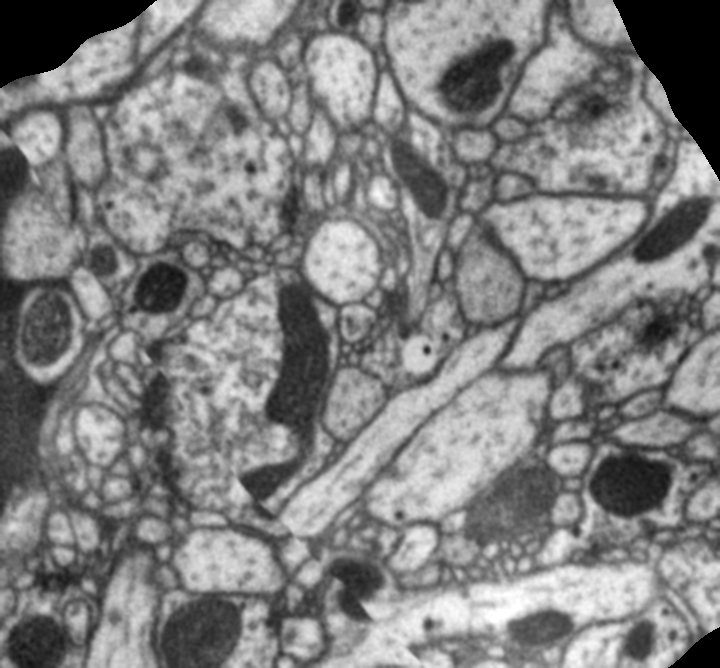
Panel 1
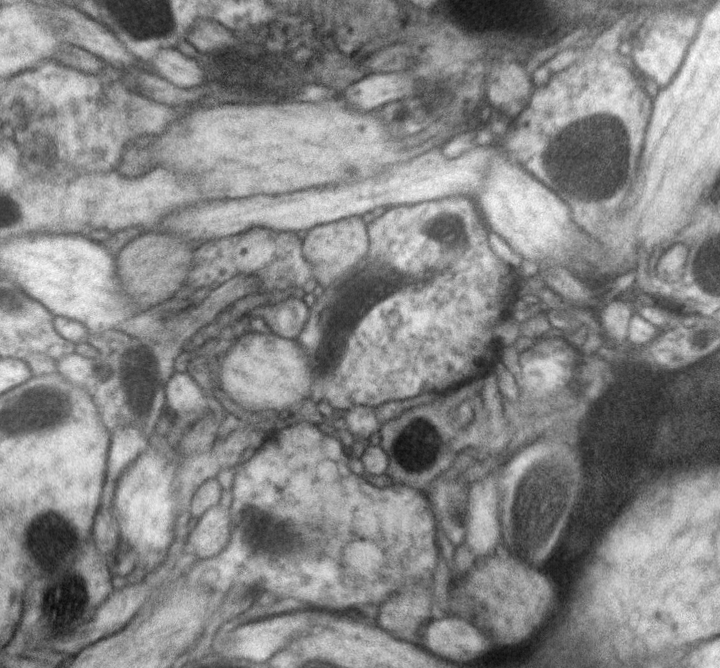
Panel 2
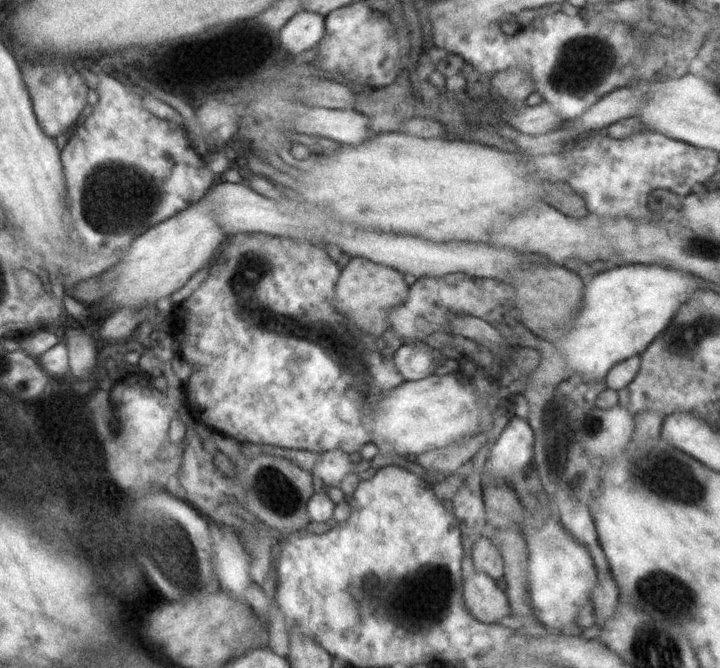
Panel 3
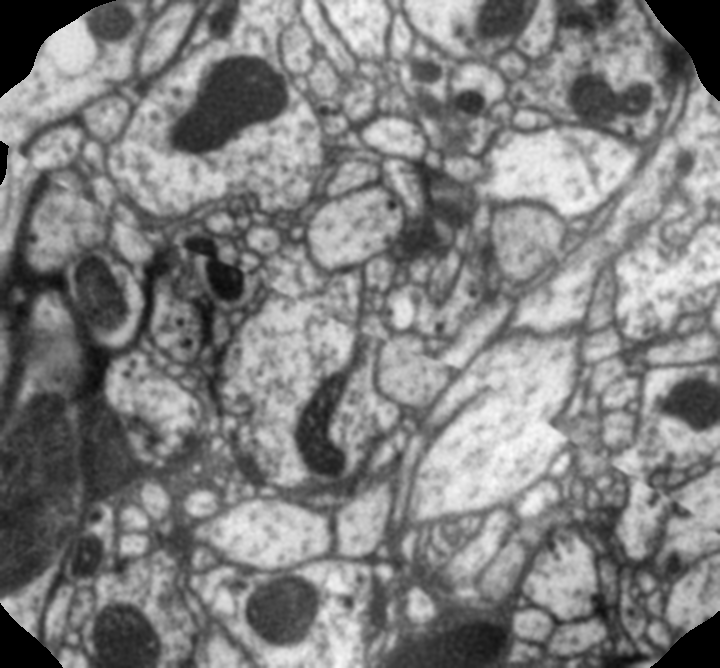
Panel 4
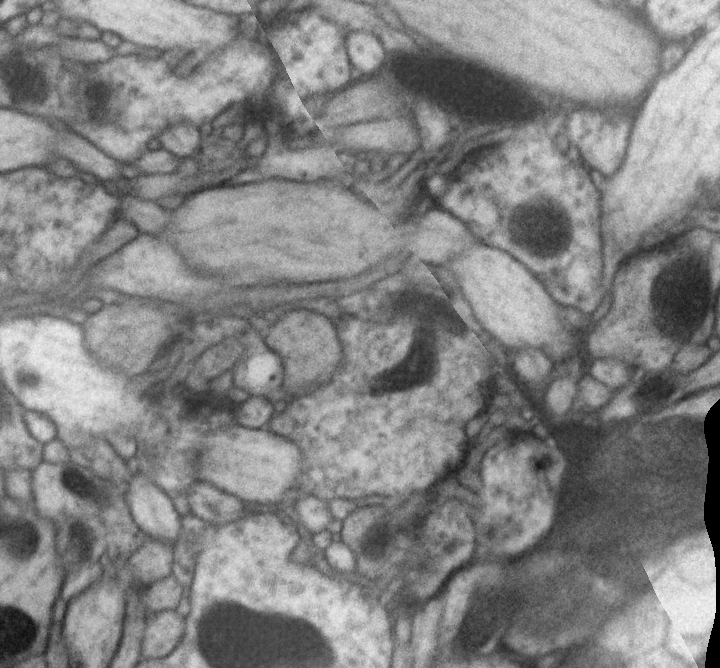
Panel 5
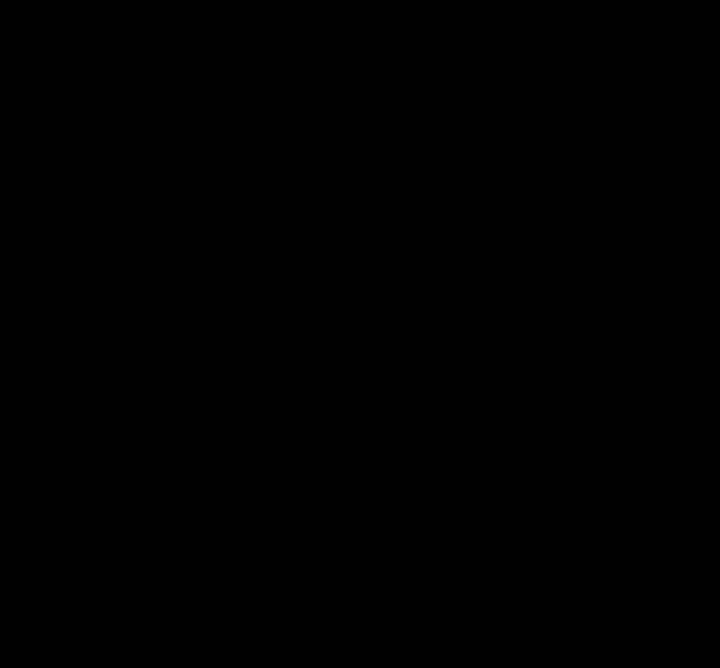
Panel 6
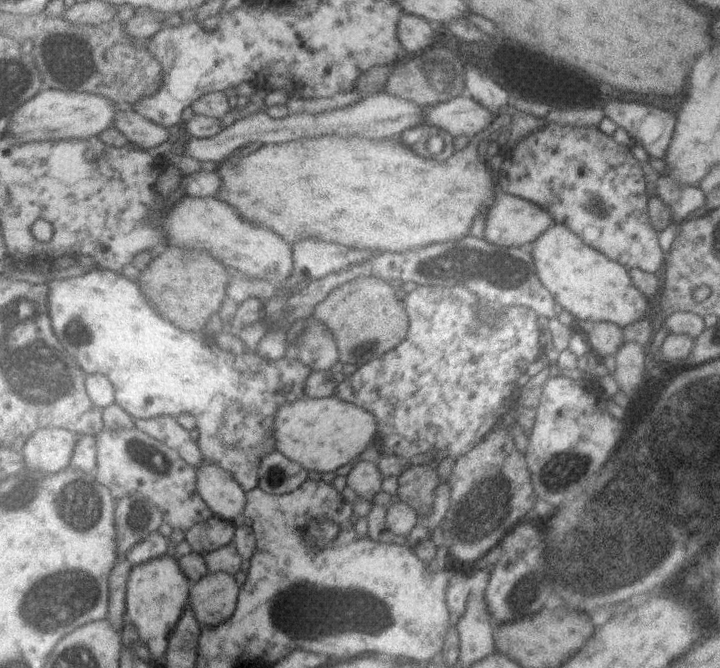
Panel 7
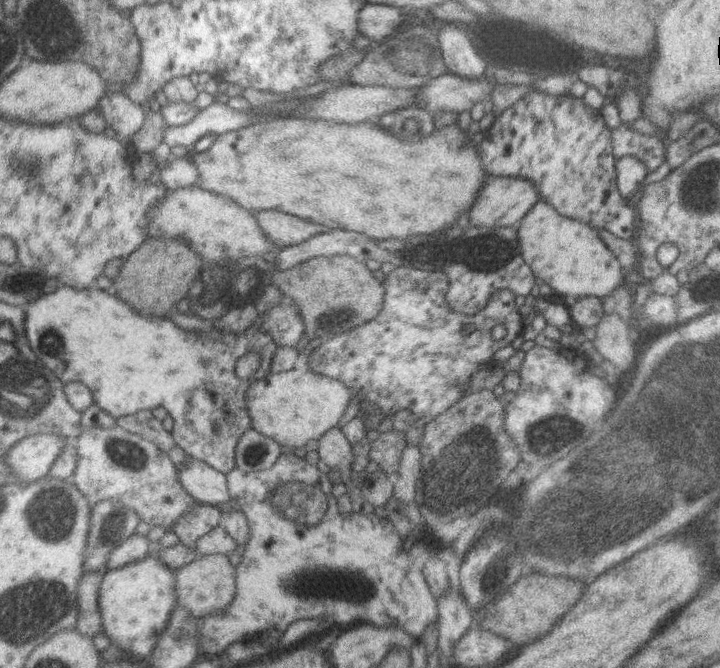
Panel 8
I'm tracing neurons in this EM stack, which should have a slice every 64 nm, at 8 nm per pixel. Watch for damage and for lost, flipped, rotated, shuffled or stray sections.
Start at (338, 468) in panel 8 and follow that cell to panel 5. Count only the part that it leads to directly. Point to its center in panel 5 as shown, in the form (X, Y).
(313, 513)

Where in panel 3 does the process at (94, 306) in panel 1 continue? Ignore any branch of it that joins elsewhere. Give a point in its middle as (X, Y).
(232, 566)

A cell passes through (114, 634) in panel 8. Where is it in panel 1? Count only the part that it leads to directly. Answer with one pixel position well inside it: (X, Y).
(343, 79)

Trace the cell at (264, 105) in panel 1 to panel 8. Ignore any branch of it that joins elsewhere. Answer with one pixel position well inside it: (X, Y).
(206, 584)

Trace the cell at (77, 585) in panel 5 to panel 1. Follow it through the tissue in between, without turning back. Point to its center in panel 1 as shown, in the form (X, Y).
(389, 110)

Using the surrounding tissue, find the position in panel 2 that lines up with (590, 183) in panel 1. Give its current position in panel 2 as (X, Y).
(11, 297)

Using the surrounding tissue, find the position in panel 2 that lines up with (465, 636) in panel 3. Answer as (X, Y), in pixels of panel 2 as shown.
(223, 570)

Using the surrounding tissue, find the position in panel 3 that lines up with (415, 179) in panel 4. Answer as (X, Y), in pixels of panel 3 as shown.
(498, 408)

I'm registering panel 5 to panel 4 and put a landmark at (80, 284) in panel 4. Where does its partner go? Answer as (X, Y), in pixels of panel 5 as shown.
(492, 630)

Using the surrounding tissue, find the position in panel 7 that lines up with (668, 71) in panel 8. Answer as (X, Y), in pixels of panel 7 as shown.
(700, 116)

